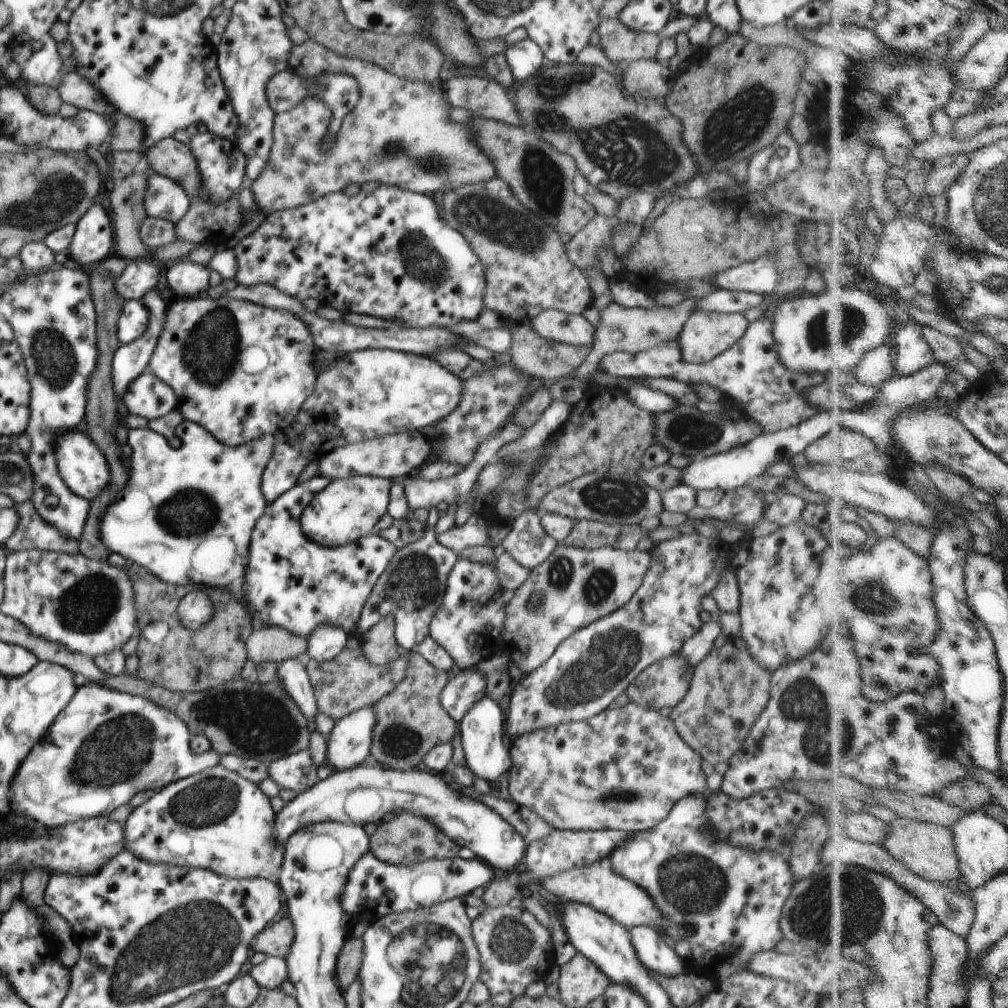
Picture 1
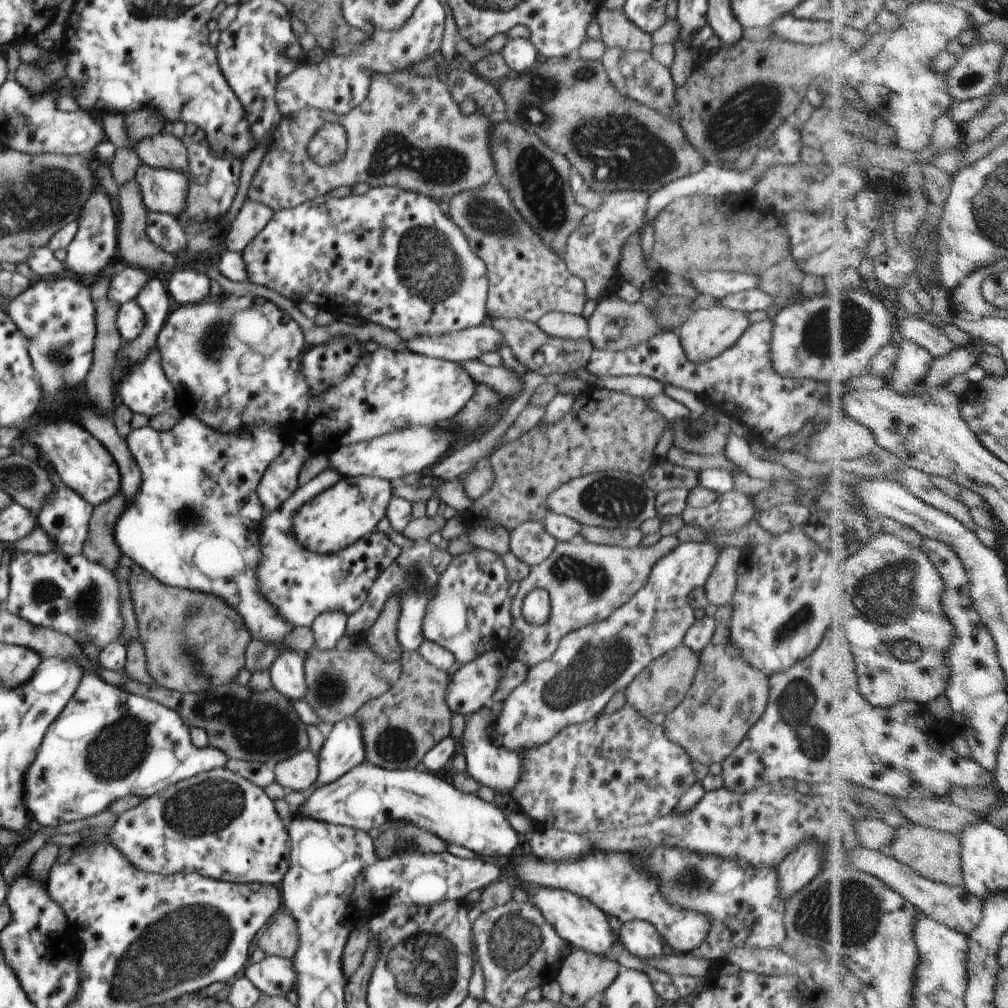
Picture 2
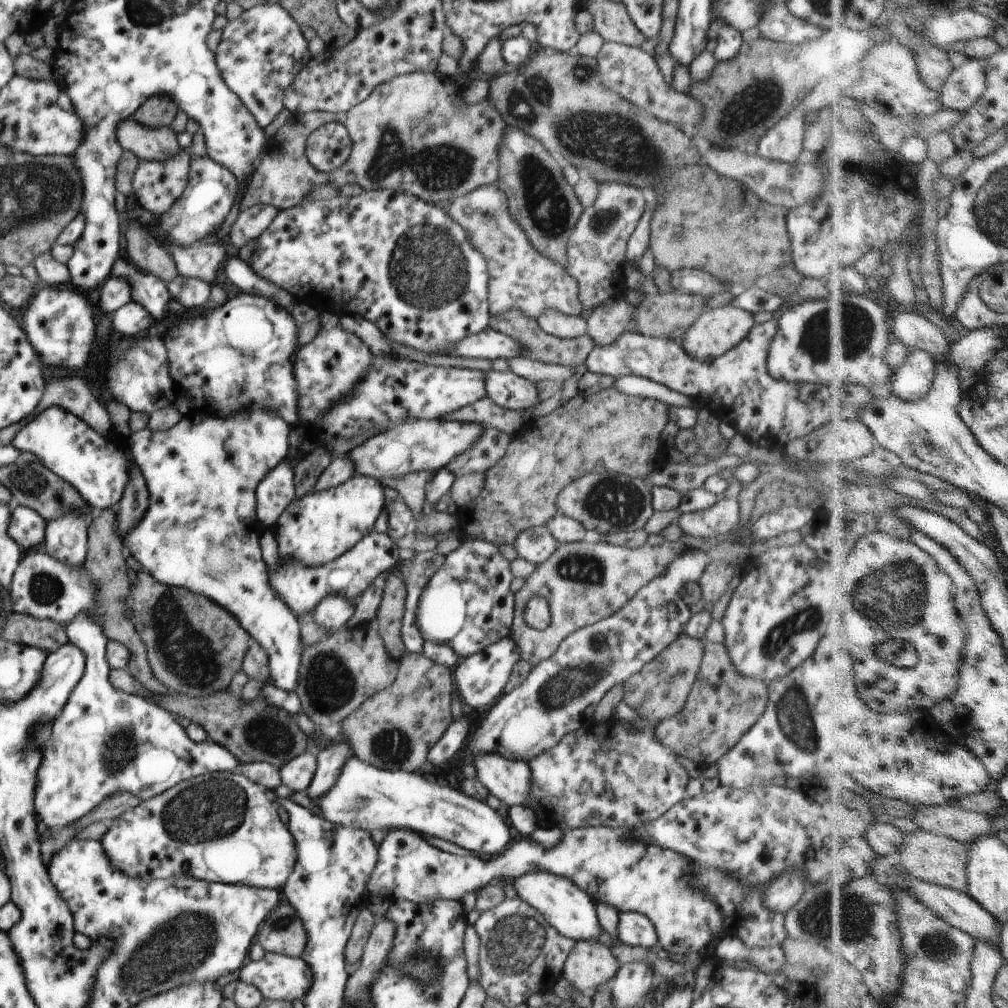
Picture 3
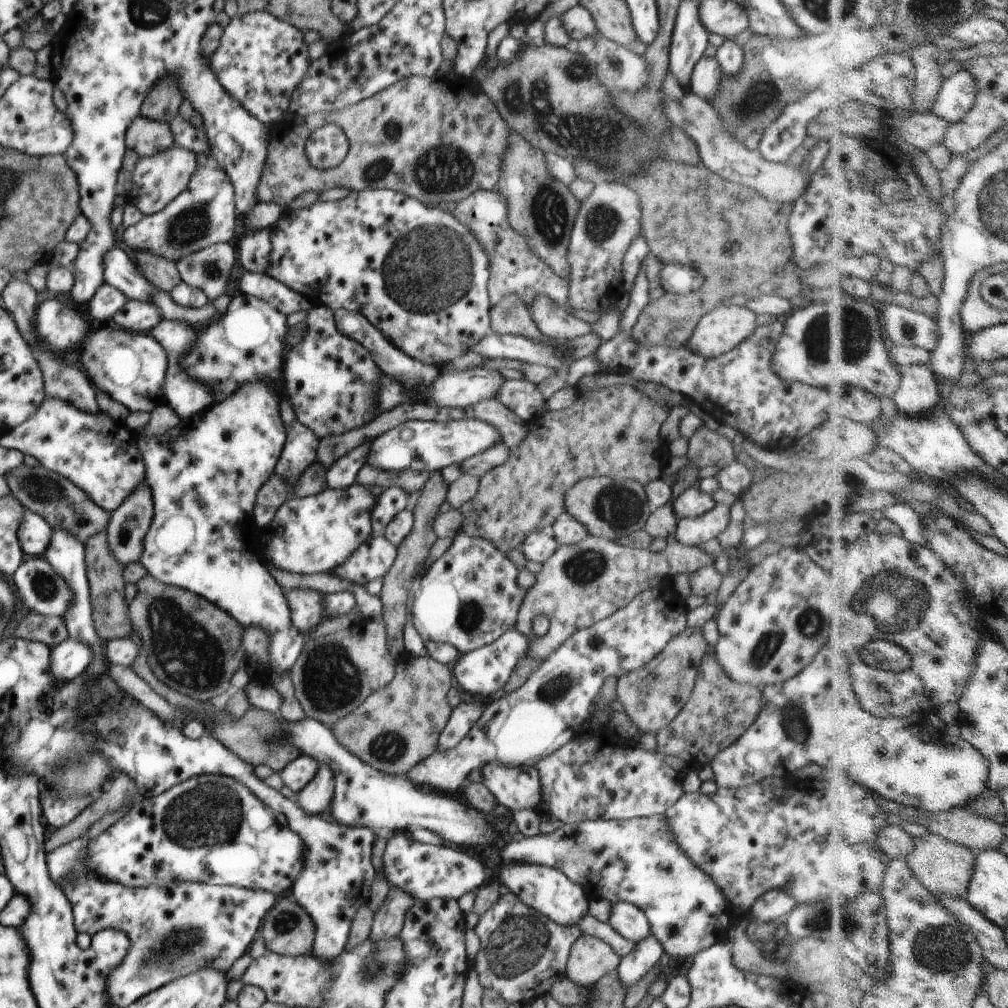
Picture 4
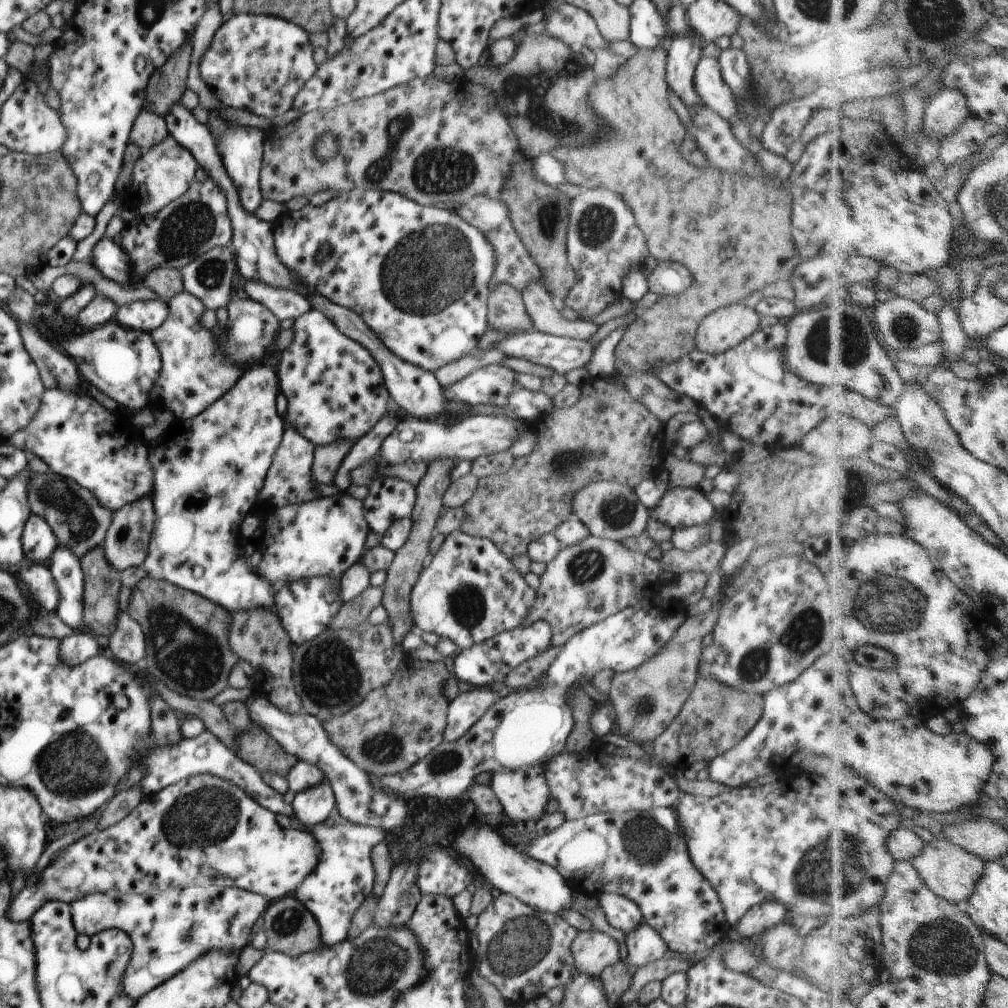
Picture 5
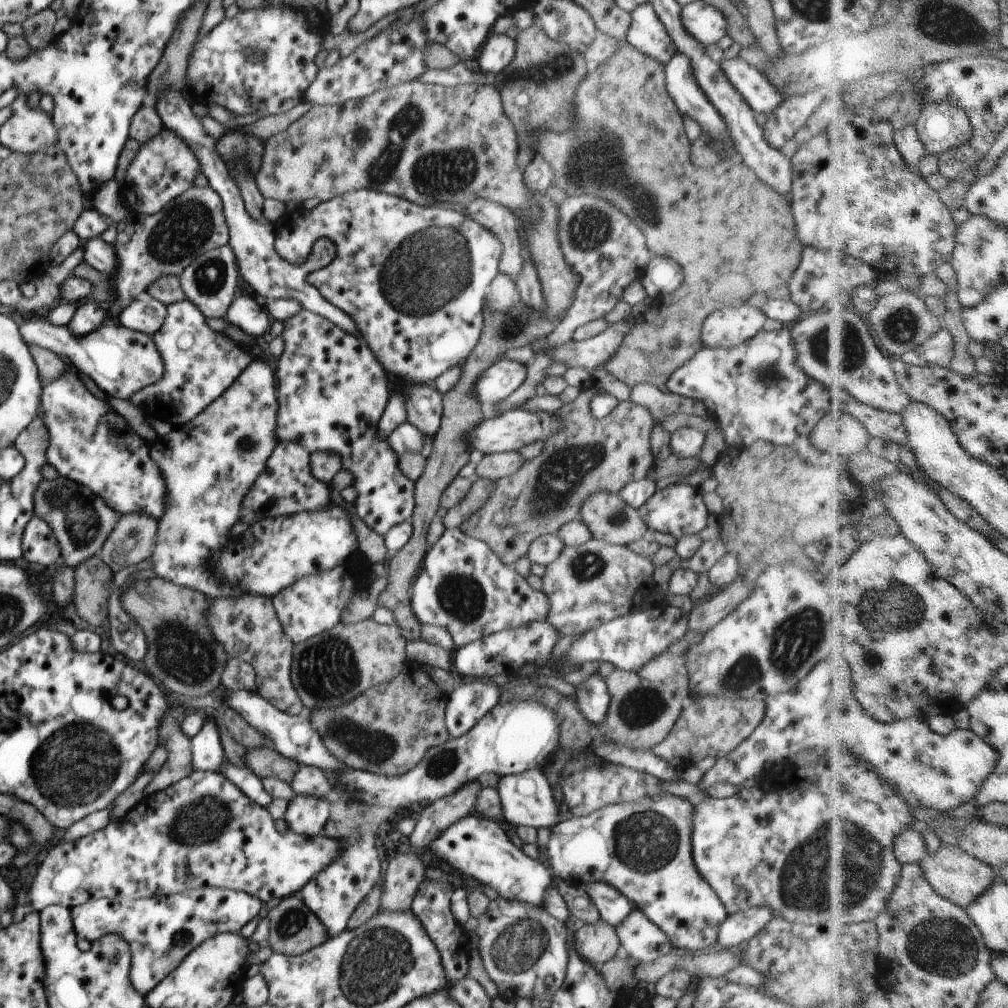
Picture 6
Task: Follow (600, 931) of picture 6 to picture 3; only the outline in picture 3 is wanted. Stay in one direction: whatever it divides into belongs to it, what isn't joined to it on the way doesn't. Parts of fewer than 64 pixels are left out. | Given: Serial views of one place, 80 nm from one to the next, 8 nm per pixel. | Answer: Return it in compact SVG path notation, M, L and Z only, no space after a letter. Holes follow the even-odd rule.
M579 940L563 966L563 976L579 991L594 992L597 986L612 981L619 961L606 941Z

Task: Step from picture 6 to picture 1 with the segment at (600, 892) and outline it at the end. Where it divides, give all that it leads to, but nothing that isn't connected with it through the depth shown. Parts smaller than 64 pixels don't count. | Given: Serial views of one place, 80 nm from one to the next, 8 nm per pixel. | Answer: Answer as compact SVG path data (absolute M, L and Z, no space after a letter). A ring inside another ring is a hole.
M636 925L628 929L636 956L648 969L673 977L687 967L673 945L658 928Z

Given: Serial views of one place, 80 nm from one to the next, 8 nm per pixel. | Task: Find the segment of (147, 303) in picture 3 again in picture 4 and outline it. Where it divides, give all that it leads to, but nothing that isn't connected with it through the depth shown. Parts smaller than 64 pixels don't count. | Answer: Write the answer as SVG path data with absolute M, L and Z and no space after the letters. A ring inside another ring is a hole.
M116 245L105 254L103 277L106 283L123 292L128 299L153 303L153 294L158 291L147 282L128 254Z

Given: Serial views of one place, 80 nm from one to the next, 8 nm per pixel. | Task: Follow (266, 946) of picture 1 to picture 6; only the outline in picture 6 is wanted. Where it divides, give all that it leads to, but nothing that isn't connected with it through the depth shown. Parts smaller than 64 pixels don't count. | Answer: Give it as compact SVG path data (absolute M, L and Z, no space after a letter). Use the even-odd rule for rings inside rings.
M298 894L284 897L282 901L269 910L270 919L268 945L274 953L301 955L311 948L320 946L328 940L329 934L322 921L305 905Z

